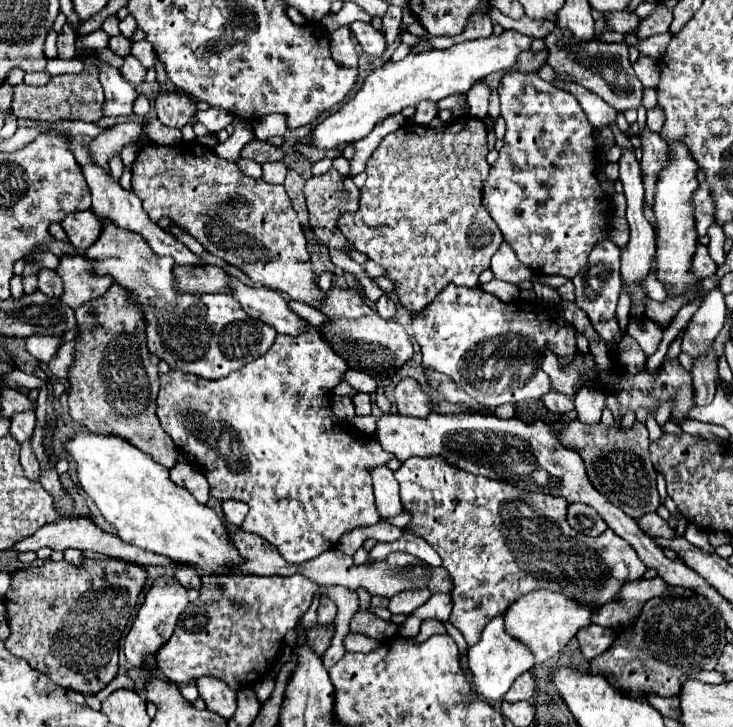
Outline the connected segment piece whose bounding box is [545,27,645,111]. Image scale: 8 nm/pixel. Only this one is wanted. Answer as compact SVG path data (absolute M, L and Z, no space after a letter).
M553 29L545 37L545 45L549 49L549 65L557 69L559 73L571 75L571 79L591 93L599 95L605 103L615 107L617 111L627 111L627 109L637 109L643 97L643 85L637 79L633 65L629 61L629 47L625 43L597 43L589 41L589 45L581 45L569 31L565 29Z

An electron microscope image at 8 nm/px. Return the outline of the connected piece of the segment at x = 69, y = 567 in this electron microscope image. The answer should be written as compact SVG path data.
M83 557L81 565L69 561L45 559L39 565L19 569L13 573L9 593L5 595L7 623L11 629L5 647L15 655L23 657L33 669L45 673L53 683L71 687L75 691L97 693L117 675L117 653L123 631L135 611L137 599L145 587L147 571L141 565L121 559L89 559Z

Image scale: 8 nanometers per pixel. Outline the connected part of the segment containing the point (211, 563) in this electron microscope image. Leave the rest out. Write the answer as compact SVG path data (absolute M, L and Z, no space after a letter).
M75 431L71 439L65 443L65 453L77 465L77 479L79 479L81 489L97 505L105 521L117 527L117 535L125 543L151 551L151 553L165 555L177 563L187 563L193 569L201 571L201 575L203 573L229 573L233 565L241 563L241 557L237 551L233 551L229 533L225 531L225 525L217 517L217 513L207 505L199 505L185 487L175 485L169 479L169 469L153 461L149 453L143 453L141 449L133 447L129 441L125 441L119 435L99 433L99 431L97 433Z

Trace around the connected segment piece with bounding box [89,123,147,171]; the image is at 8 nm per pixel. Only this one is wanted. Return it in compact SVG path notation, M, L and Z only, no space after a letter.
M117 123L113 127L107 127L89 143L91 161L109 171L109 159L113 155L119 155L125 145L139 143L143 137L147 137L145 123Z

